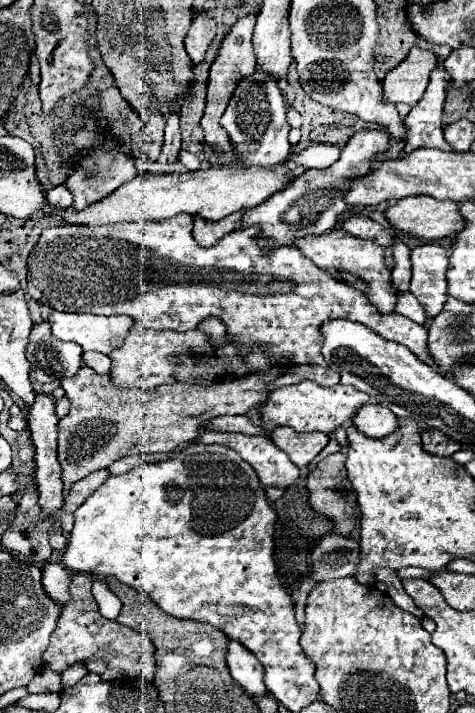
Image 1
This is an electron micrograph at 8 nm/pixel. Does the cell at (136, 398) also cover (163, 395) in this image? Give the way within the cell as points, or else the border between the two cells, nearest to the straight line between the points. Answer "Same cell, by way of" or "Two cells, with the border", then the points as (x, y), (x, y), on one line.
Same cell, by way of (149, 396)

